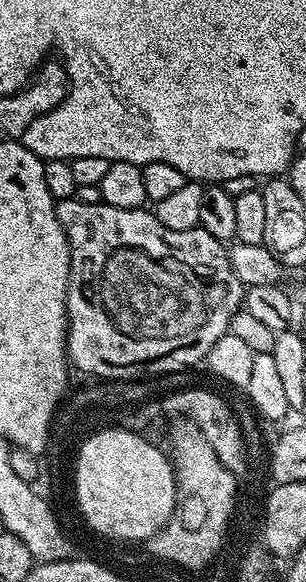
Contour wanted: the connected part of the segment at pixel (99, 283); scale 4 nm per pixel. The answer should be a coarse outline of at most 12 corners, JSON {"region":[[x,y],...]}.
{"region":[[56,203],[67,357],[97,380],[201,366],[243,287],[226,243]]}

